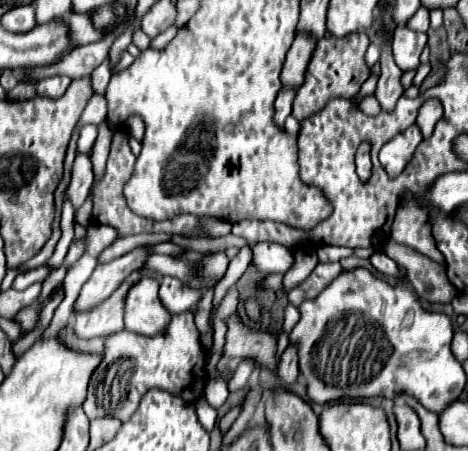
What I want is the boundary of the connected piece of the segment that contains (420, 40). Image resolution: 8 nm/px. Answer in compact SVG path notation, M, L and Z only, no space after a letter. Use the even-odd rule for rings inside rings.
M398 27L394 33L392 41L392 51L394 51L394 61L396 65L404 71L408 69L418 69L422 49L426 47L428 35L412 31L408 27Z

